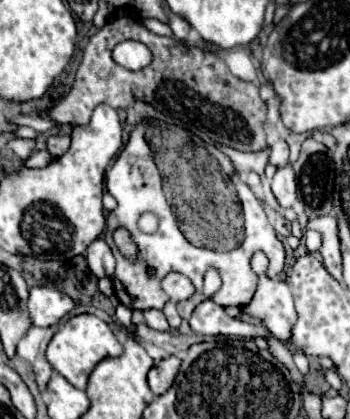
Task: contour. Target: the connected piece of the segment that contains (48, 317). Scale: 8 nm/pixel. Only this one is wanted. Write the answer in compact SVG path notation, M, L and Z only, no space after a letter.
M30 287L28 313L32 325L36 327L56 325L72 309L74 309L74 301L66 293L50 287Z

